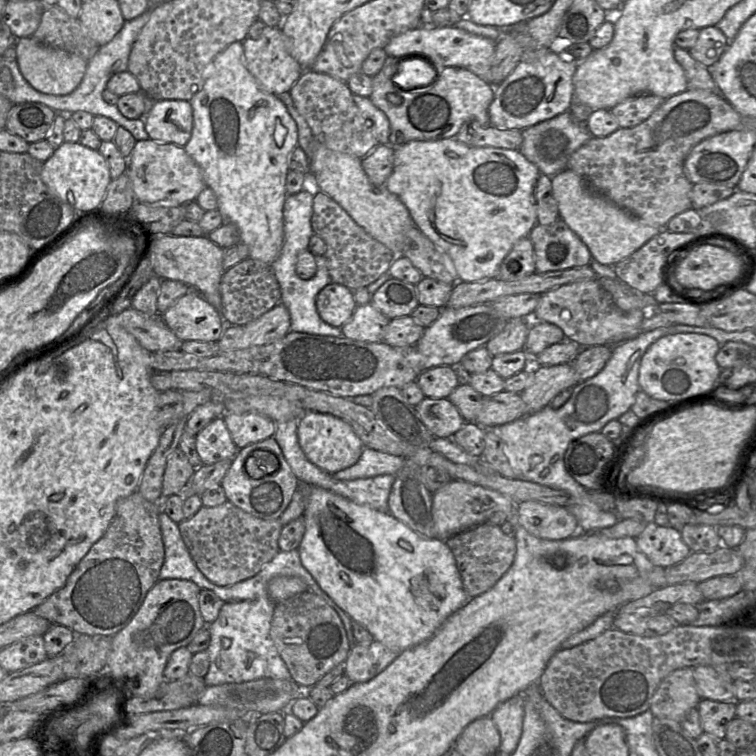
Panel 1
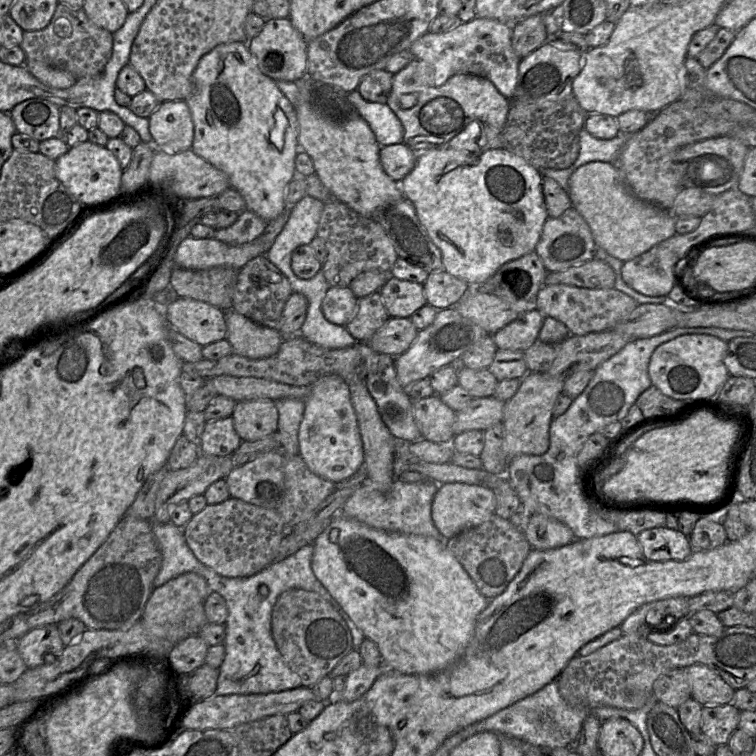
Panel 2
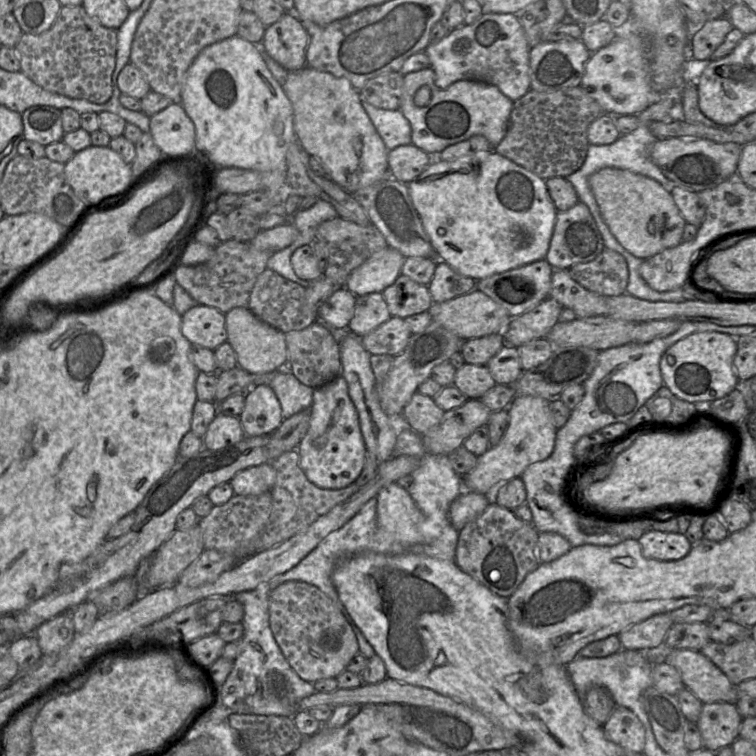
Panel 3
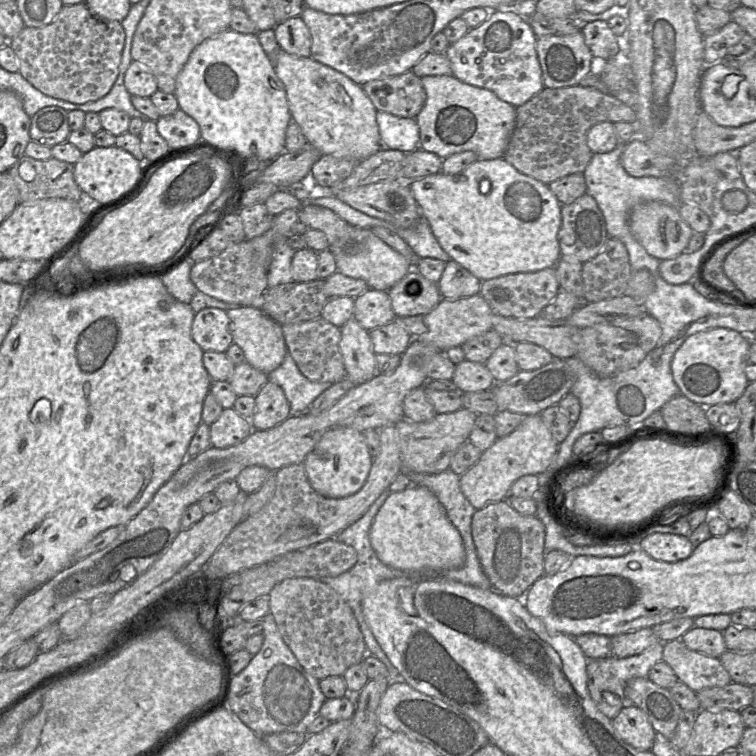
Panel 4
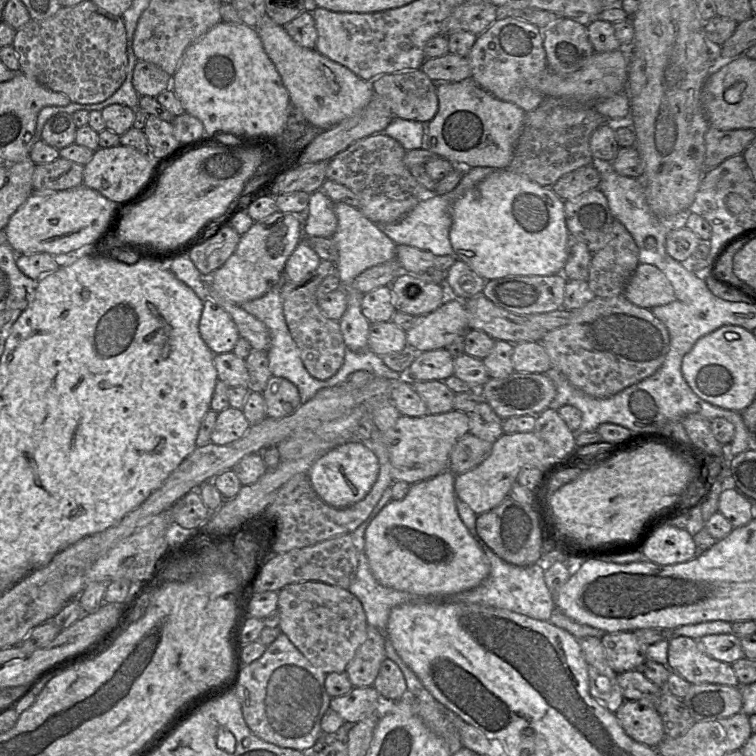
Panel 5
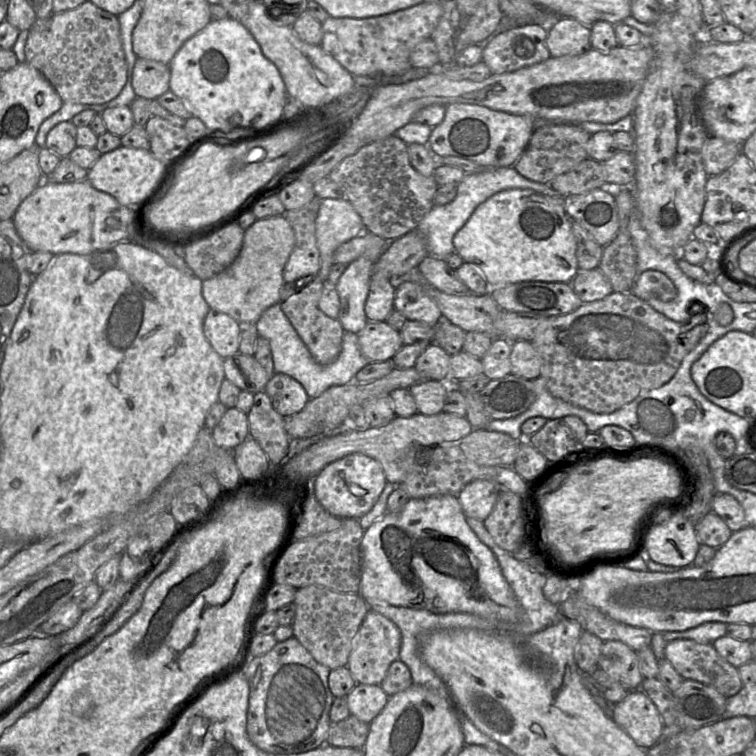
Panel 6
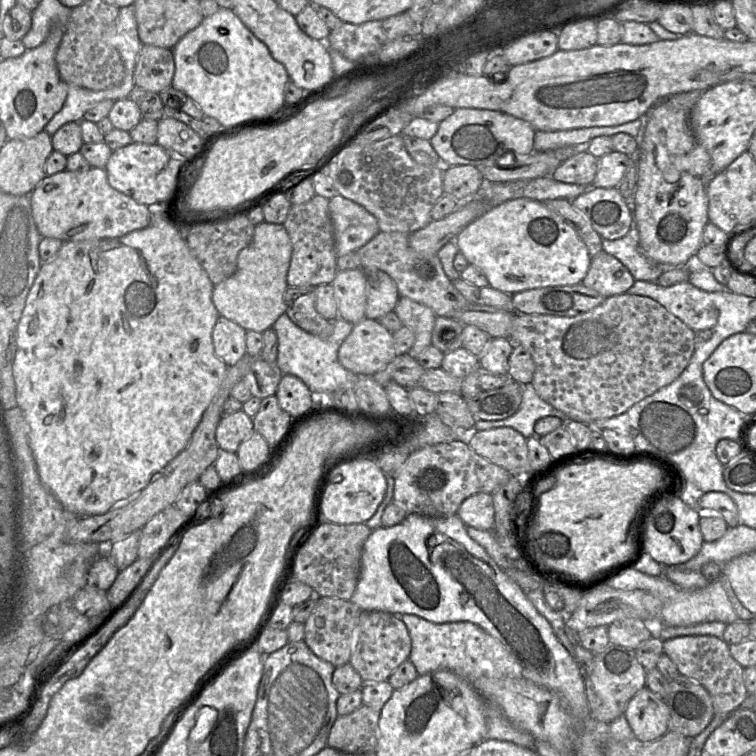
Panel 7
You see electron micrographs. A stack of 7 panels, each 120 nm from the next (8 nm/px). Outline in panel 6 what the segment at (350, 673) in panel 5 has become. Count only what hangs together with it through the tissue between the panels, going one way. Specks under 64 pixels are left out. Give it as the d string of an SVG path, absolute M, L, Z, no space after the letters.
M369 610L354 639L353 649L346 665L356 684L380 685L389 666L399 660L401 632L388 618Z

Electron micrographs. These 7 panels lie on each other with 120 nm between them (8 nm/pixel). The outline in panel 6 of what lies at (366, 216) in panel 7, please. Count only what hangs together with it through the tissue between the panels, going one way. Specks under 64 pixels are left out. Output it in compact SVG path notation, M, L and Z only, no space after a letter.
M347 199L321 200L315 221L315 236L320 253L318 276L324 286L333 265L335 250L365 231L361 216Z

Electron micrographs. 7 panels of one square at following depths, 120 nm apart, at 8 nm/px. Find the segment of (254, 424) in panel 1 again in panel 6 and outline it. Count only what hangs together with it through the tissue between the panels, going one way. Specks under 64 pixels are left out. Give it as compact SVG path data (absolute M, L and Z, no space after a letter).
M275 373L264 390L270 397L273 408L283 417L301 411L310 399L304 387L286 374Z

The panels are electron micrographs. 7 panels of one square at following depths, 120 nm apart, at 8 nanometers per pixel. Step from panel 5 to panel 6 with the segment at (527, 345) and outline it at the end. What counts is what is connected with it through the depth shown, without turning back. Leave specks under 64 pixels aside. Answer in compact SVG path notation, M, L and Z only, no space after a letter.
M517 340L511 343L511 373L528 380L541 375L541 359L531 342Z

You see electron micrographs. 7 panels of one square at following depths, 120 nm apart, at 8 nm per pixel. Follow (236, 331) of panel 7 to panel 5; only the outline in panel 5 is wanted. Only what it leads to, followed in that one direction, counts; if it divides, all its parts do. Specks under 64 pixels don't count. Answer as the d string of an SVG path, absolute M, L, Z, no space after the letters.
M210 298L203 301L199 332L215 355L233 351L240 338L237 326L229 313Z

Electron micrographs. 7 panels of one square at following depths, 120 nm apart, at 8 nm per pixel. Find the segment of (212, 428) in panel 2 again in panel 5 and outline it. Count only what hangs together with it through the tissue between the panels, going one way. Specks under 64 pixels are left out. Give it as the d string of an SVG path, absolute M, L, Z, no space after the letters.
M230 406L218 413L211 442L217 445L230 444L243 437L250 426L243 411Z

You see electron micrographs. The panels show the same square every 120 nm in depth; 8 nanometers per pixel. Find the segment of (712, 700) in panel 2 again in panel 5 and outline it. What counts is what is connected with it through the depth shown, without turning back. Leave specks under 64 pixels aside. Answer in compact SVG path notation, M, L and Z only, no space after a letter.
M687 636L669 639L667 666L690 684L740 686L732 664L710 657L696 640Z

